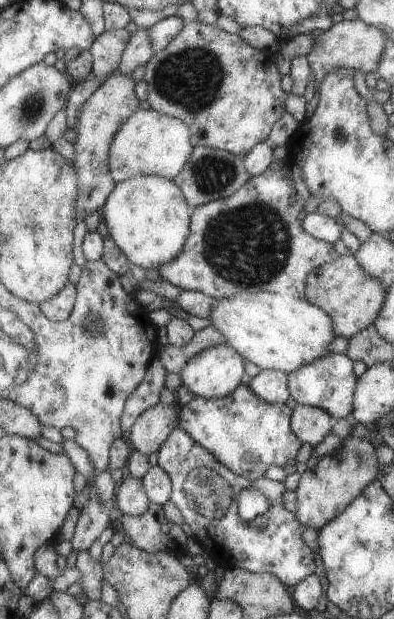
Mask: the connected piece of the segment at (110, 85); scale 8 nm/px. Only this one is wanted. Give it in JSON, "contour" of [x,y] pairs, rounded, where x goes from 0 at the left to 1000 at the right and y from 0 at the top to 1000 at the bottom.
{"contour":[[[277,121],[259,137],[203,170],[198,191],[178,189],[178,205],[193,220],[183,229],[188,255],[178,260],[178,270],[188,273],[188,283],[198,283],[195,349],[216,351],[244,341],[254,344],[256,334],[287,309],[294,296],[277,279],[277,236],[287,228],[289,215],[325,186],[345,179],[348,160],[340,155],[340,128],[332,121]]]}

